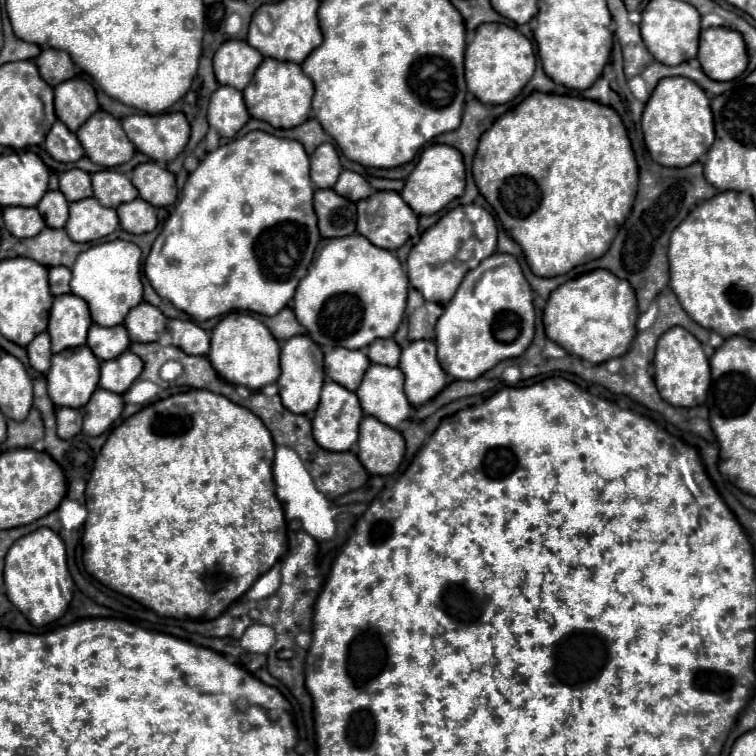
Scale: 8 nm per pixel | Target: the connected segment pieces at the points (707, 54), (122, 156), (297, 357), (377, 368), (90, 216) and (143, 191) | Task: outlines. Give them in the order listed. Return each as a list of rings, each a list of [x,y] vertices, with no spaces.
[[[706,28],[700,32],[697,59],[708,78],[728,82],[748,66],[746,44],[740,32],[730,28]]]
[[[98,110],[84,126],[80,126],[76,136],[94,164],[112,168],[134,156],[134,144],[124,134],[120,120],[104,110]]]
[[[294,336],[282,346],[280,354],[280,366],[282,374],[276,382],[282,404],[294,412],[294,414],[304,414],[310,416],[320,400],[320,390],[324,384],[324,366],[322,366],[322,350],[318,348],[316,342],[312,342],[310,336]]]
[[[370,364],[356,396],[368,416],[384,420],[390,428],[408,420],[412,410],[408,398],[404,396],[404,374],[400,368]]]
[[[84,198],[70,204],[70,218],[64,226],[76,242],[94,242],[118,228],[116,210],[102,206],[96,198]]]
[[[156,162],[138,164],[132,174],[132,184],[138,188],[140,198],[152,206],[170,206],[178,198],[174,176]]]

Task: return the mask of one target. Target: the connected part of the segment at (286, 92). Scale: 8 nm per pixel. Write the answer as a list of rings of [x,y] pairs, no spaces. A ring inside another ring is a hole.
[[[264,58],[256,70],[248,88],[244,88],[244,102],[252,118],[264,120],[274,128],[294,128],[308,120],[310,102],[314,94],[312,80],[294,62],[278,62],[274,58]]]

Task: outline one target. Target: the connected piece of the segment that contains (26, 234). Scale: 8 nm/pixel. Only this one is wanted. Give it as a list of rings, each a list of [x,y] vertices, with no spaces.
[[[8,206],[2,210],[2,216],[8,232],[12,232],[12,236],[16,238],[32,238],[46,226],[44,218],[36,208]]]

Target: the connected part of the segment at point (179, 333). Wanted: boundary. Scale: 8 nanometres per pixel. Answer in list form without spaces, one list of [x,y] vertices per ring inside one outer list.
[[[170,320],[168,332],[172,336],[172,344],[186,354],[200,354],[206,356],[210,348],[210,333],[202,330],[192,320]]]

